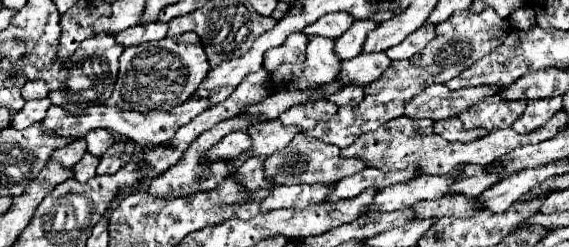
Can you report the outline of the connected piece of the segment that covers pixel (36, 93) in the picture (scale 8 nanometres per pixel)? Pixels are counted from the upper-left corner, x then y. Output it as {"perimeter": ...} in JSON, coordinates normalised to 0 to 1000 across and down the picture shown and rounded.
{"perimeter":[[[47,328],[40,352],[40,401],[54,409],[54,401],[76,401],[83,393],[86,352],[79,352],[79,336],[72,328]]]}

